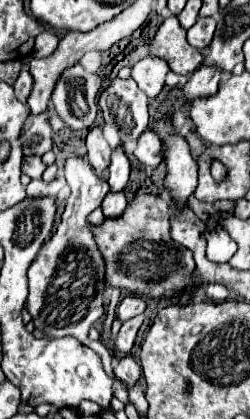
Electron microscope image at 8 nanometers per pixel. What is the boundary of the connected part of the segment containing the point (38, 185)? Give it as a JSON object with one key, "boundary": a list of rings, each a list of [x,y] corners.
{"boundary":[[[59,174],[53,182],[43,182],[43,180],[33,180],[27,186],[27,196],[57,196],[59,190],[65,186],[65,176]]]}

